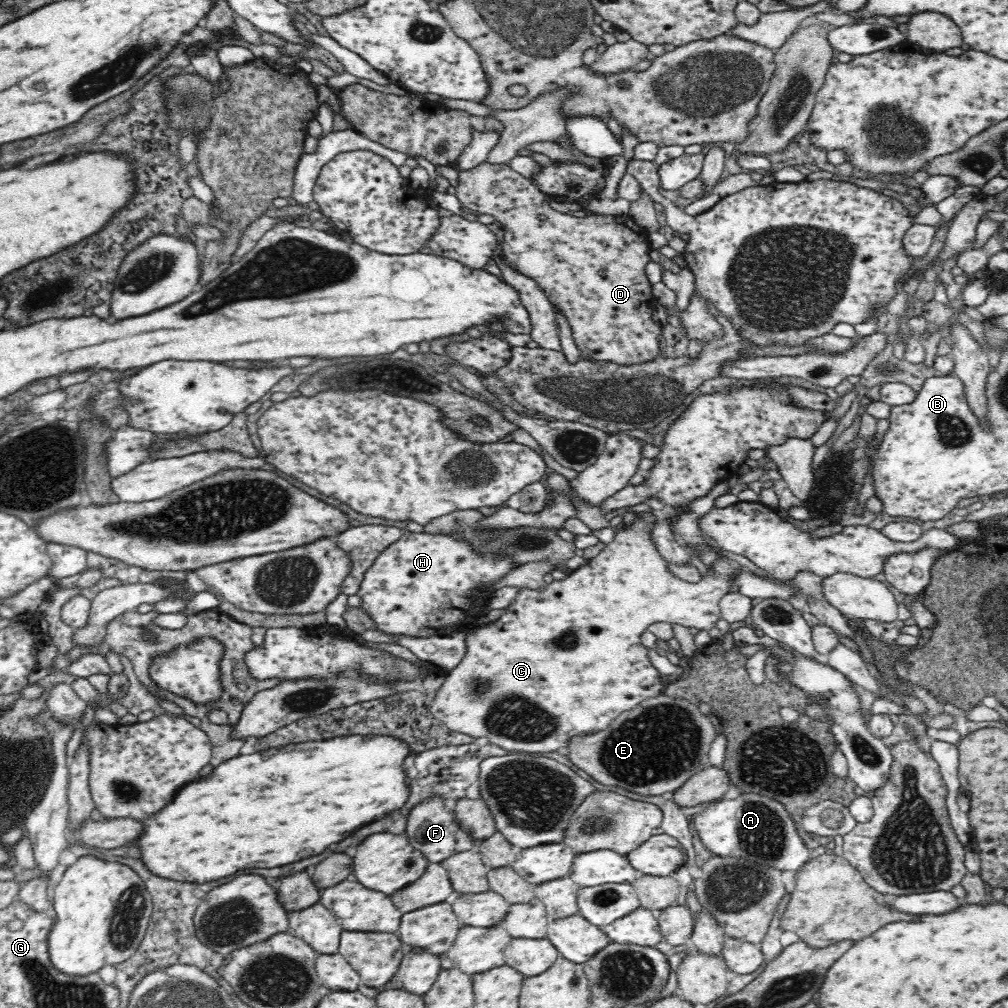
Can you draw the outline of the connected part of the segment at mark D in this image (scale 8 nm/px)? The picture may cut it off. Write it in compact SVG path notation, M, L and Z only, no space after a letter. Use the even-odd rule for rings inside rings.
M484 162L470 170L458 170L455 187L455 195L465 214L491 214L501 222L504 237L500 247L505 262L512 270L534 280L553 306L565 316L581 358L632 366L654 360L661 354L658 338L662 336L662 327L652 319L652 308L660 306L660 303L652 294L653 285L646 277L646 264L651 261L648 232L632 217L593 213L580 218L560 213L550 207L549 199L536 185L509 164Z

